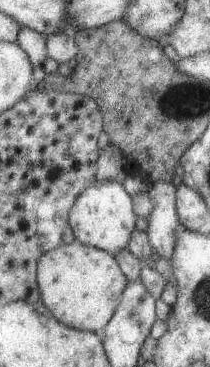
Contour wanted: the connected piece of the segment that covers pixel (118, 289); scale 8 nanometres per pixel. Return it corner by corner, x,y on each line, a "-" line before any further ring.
78,241
44,253
38,261
37,280
41,302
60,323
99,334
114,317
128,282
115,256

